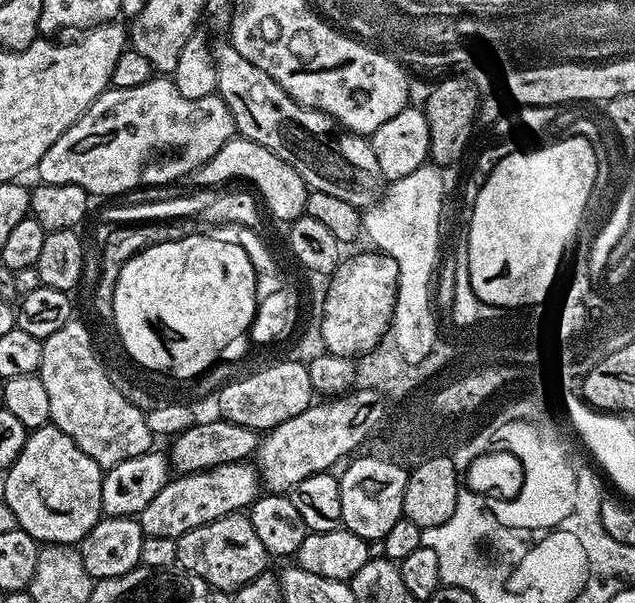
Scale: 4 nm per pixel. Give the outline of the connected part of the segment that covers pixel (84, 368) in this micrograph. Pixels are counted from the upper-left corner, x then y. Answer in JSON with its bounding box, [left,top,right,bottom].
[38,319,153,471]

